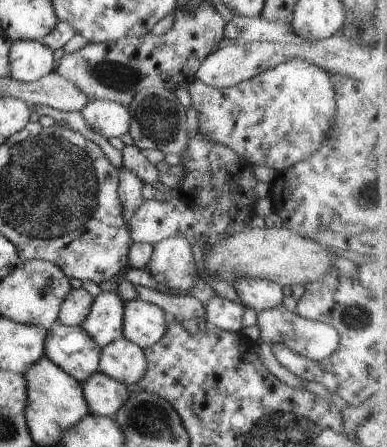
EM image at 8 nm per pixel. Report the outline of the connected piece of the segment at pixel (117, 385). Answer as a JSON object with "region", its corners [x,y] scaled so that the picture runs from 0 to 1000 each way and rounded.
{"region":[[[256,830],[230,841],[212,868],[227,922],[271,933],[292,933],[333,879],[357,870]]]}

